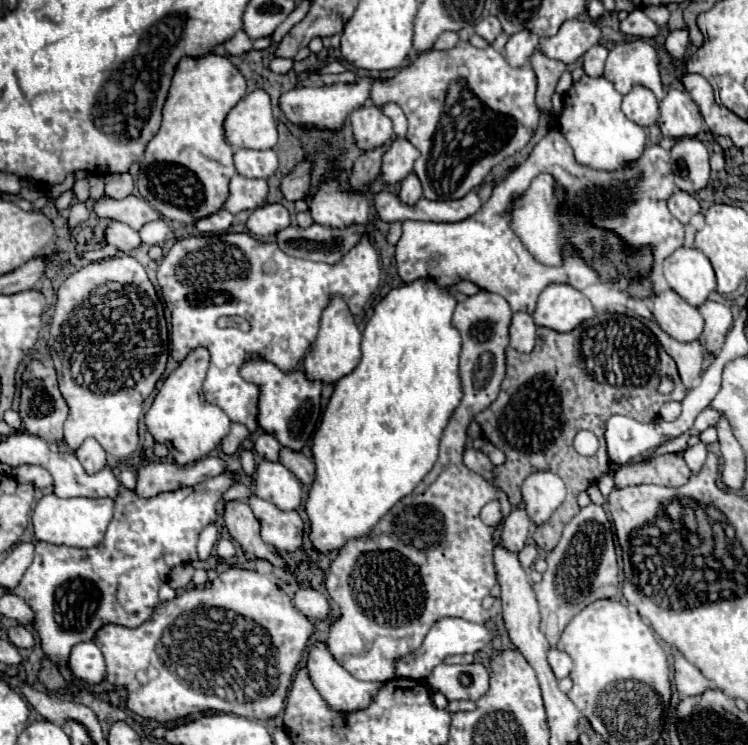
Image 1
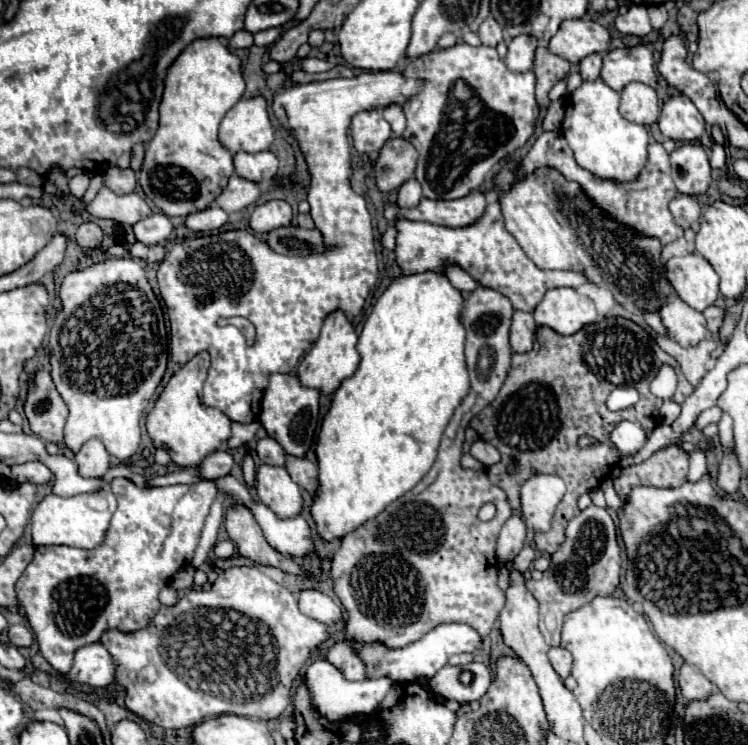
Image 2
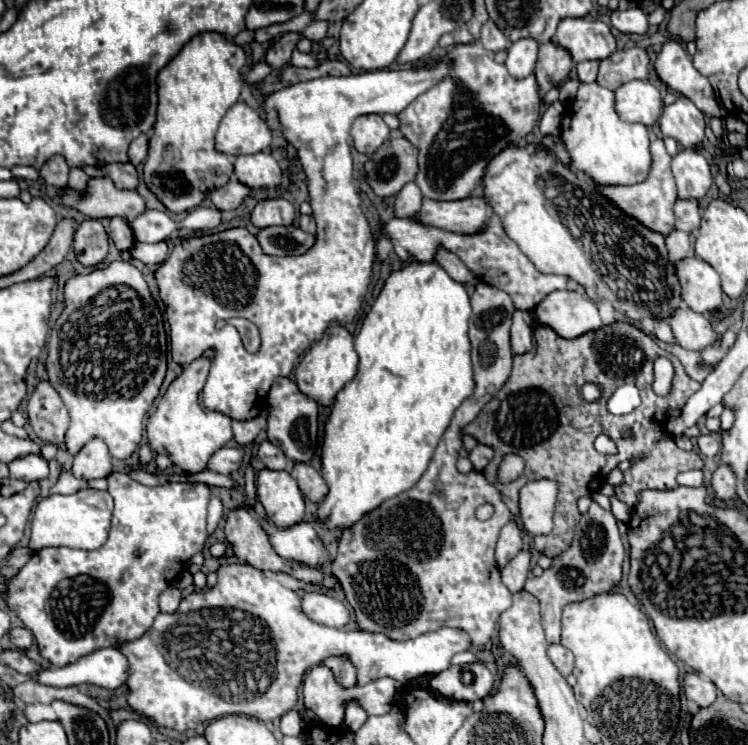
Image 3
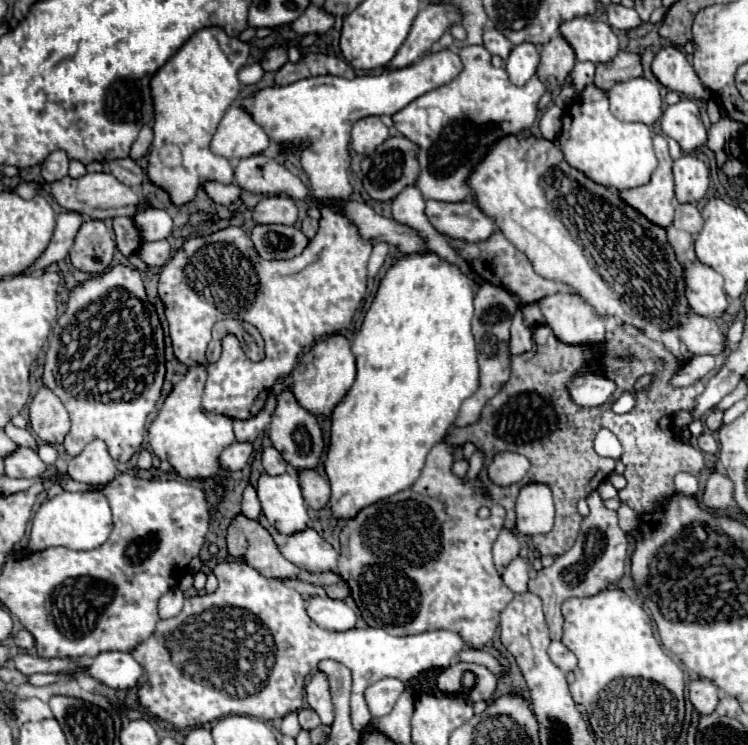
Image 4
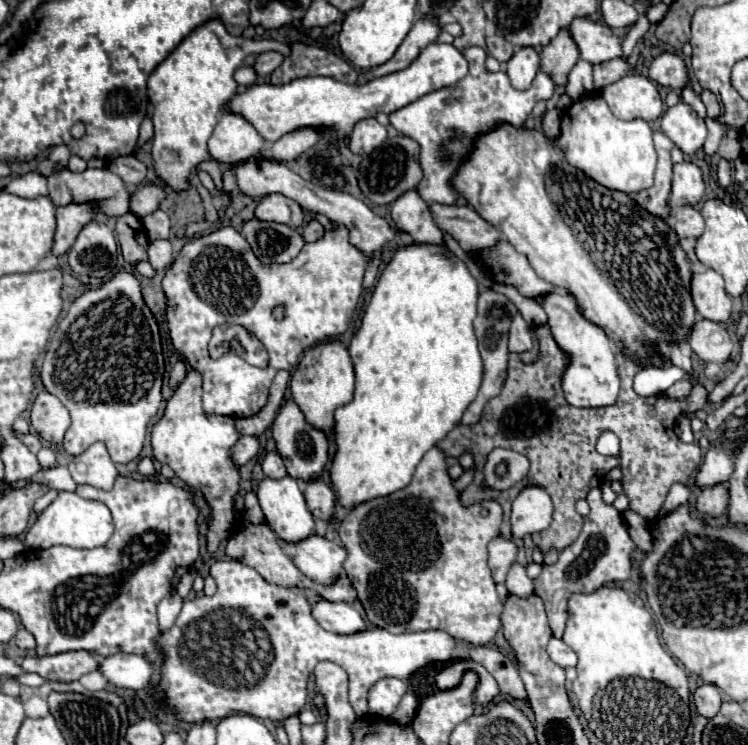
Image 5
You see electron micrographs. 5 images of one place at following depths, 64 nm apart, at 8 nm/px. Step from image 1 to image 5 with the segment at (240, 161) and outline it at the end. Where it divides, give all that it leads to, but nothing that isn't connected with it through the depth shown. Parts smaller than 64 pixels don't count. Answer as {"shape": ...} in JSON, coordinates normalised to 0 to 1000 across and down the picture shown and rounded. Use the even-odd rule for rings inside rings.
{"shape":[[[340,212],[340,215],[329,215],[321,217],[321,223],[316,226],[316,244],[318,252],[337,266],[350,266],[358,260],[380,260],[390,268],[396,268],[404,279],[412,279],[417,285],[428,285],[436,293],[460,301],[468,309],[471,317],[471,328],[476,328],[476,333],[481,333],[489,344],[497,344],[500,336],[511,333],[511,328],[521,325],[532,309],[527,309],[513,293],[503,290],[484,268],[468,263],[465,258],[452,258],[452,255],[436,255],[428,252],[425,247],[409,244],[404,236],[398,236],[396,231],[390,231],[385,223],[372,220],[366,215],[356,215],[356,212]]]}

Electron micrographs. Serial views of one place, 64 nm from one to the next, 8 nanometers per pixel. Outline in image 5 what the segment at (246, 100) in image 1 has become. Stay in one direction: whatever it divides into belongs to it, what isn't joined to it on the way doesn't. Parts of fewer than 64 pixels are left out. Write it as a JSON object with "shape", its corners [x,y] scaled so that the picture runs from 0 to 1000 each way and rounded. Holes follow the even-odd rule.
{"shape":[[[302,148],[294,153],[286,180],[278,188],[278,201],[289,217],[310,220],[342,209],[353,193],[356,188],[329,158]]]}

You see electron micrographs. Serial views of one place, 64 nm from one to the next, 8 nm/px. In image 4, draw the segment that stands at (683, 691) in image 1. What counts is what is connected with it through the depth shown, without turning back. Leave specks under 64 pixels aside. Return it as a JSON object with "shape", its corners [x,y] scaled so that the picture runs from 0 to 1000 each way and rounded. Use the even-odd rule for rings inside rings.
{"shape":[[[930,910],[922,915],[922,942],[928,945],[928,950],[936,958],[947,958],[957,950],[963,934],[960,934],[960,923],[957,918],[952,918],[949,913],[941,910]]]}

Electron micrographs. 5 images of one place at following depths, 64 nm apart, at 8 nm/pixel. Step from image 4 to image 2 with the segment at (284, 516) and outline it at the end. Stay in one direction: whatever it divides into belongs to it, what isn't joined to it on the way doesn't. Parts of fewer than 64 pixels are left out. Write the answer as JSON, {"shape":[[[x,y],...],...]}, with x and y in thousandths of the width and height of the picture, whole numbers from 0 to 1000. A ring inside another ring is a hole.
{"shape":[[[348,623],[342,634],[342,663],[372,693],[398,693],[404,685],[404,663],[390,647],[380,626]]]}

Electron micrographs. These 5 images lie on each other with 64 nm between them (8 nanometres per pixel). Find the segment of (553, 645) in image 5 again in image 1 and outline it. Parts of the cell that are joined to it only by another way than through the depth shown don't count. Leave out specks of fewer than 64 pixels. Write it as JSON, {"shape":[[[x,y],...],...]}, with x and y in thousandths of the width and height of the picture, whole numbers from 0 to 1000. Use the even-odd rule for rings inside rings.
{"shape":[[[738,870],[738,872],[733,875],[733,891],[735,891],[735,897],[738,897],[738,902],[741,902],[741,907],[743,907],[746,913],[757,910],[757,907],[762,905],[762,897],[765,897],[762,881],[759,881],[757,875],[743,872],[743,870]]]}

